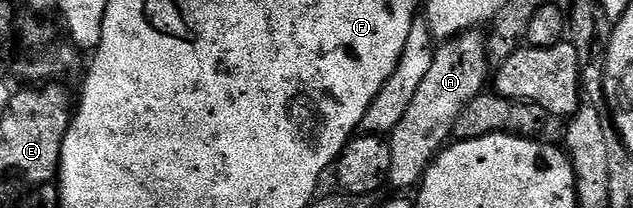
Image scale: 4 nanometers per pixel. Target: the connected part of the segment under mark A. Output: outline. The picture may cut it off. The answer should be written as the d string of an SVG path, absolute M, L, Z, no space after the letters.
M480 30L458 34L440 45L442 46L434 50L433 63L403 119L387 139L390 149L387 181L399 189L414 188L420 182L430 162L450 140L459 111L486 86L485 71L489 67L489 60L485 50L485 37Z

